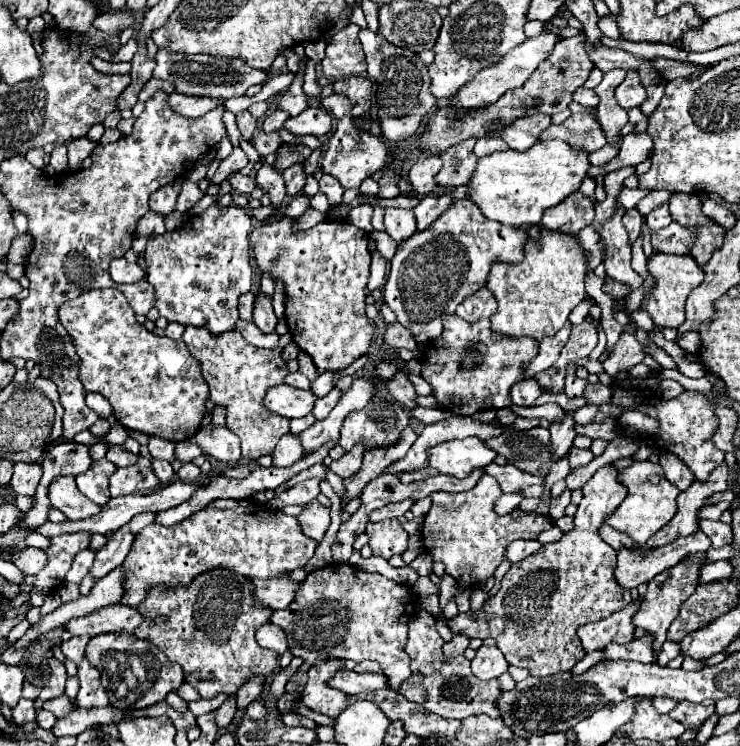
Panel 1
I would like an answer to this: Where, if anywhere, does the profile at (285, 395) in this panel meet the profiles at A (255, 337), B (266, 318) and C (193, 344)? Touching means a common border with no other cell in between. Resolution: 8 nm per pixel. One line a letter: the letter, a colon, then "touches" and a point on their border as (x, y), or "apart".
A: apart
B: apart
C: touches (267, 409)

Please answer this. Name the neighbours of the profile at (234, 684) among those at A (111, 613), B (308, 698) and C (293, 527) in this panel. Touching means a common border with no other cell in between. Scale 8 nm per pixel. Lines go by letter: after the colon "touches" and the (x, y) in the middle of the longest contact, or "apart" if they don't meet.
A: touches (143, 621)
B: apart
C: touches (194, 581)

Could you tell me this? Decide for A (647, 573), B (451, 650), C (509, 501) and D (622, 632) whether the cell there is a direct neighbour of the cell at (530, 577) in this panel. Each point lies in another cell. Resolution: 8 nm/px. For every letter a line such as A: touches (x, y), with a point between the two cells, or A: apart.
A: touches (615, 575)
B: touches (463, 634)
C: apart
D: touches (595, 621)

